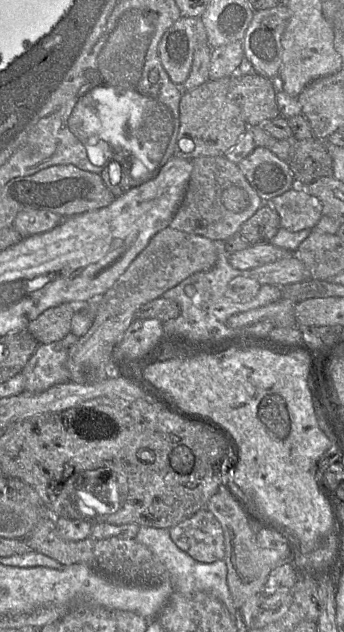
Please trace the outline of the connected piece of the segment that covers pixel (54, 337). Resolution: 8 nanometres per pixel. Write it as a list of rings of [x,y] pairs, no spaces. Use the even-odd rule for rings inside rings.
[[[72,303],[48,308],[31,321],[26,330],[39,345],[61,341],[70,333],[72,318],[76,312],[77,306]]]

